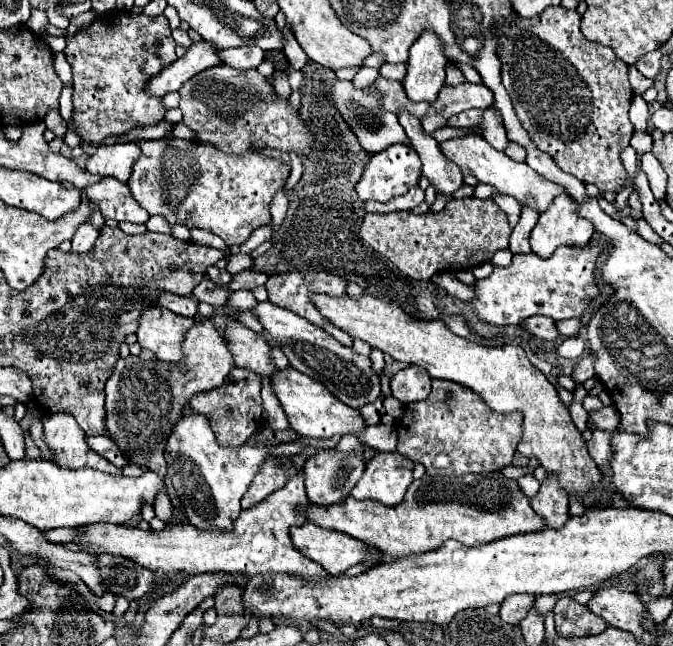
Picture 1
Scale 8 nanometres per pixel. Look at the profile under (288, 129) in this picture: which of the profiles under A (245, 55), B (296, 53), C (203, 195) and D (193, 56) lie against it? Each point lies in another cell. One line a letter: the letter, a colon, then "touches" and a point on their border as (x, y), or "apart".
A: touches (237, 68)
B: apart
C: touches (223, 150)
D: touches (196, 74)

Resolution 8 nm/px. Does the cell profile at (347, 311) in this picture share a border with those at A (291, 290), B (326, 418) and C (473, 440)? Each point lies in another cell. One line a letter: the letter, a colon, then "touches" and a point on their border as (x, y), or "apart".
A: touches (324, 316)
B: apart
C: touches (487, 404)

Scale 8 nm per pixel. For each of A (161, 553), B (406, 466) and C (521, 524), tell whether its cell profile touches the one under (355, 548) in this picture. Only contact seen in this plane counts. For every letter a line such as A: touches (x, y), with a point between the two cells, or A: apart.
A: touches (301, 552)
B: apart
C: touches (338, 531)

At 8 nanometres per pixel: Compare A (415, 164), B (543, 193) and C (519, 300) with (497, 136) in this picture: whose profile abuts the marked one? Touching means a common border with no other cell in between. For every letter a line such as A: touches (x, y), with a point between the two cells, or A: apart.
A: apart
B: touches (491, 144)
C: apart

